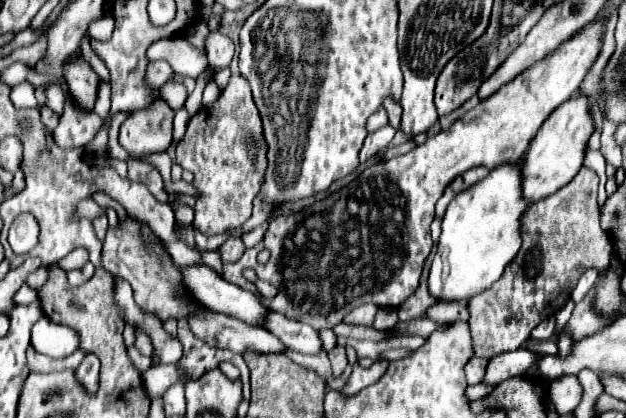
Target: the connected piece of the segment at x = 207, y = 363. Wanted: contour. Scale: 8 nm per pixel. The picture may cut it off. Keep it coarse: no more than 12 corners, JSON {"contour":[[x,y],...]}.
{"contour":[[186,320],[178,322],[184,344],[180,384],[196,380],[220,360],[236,360],[230,350],[206,348]]}

